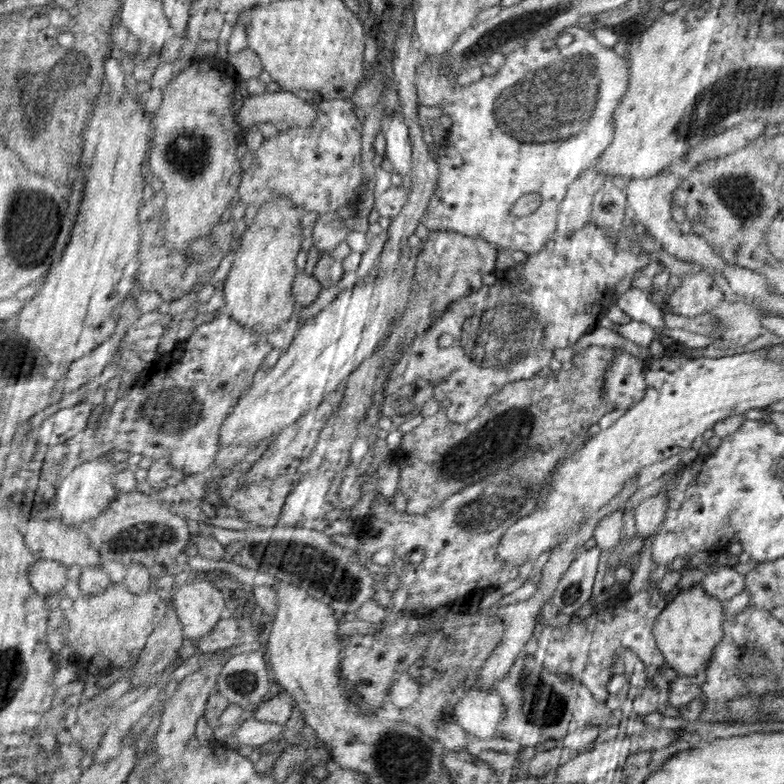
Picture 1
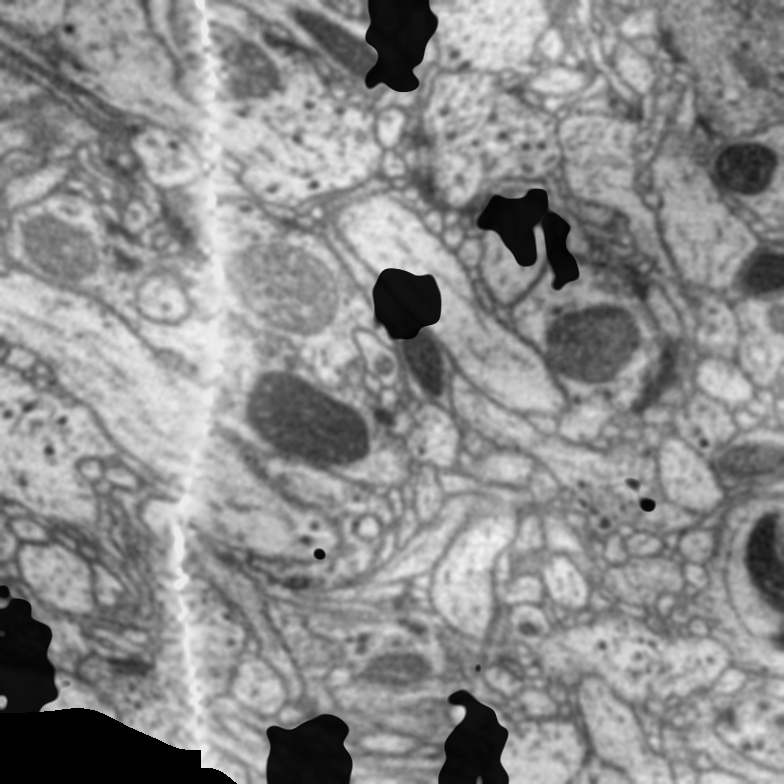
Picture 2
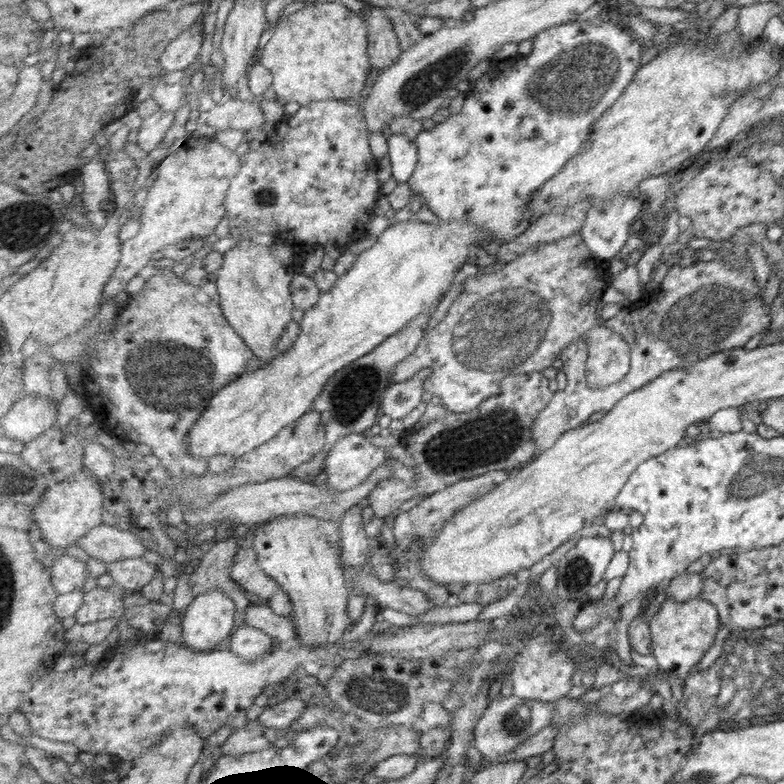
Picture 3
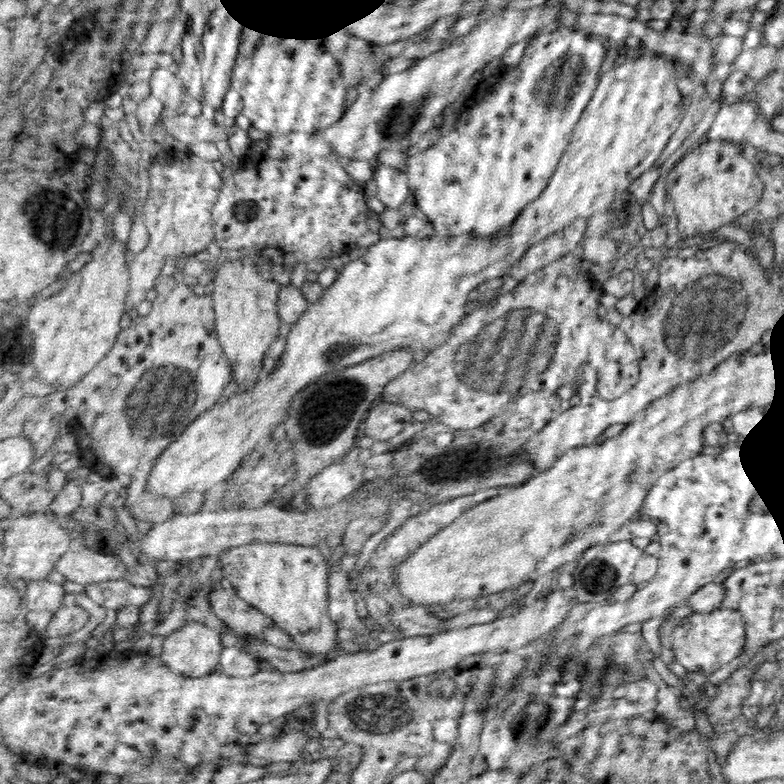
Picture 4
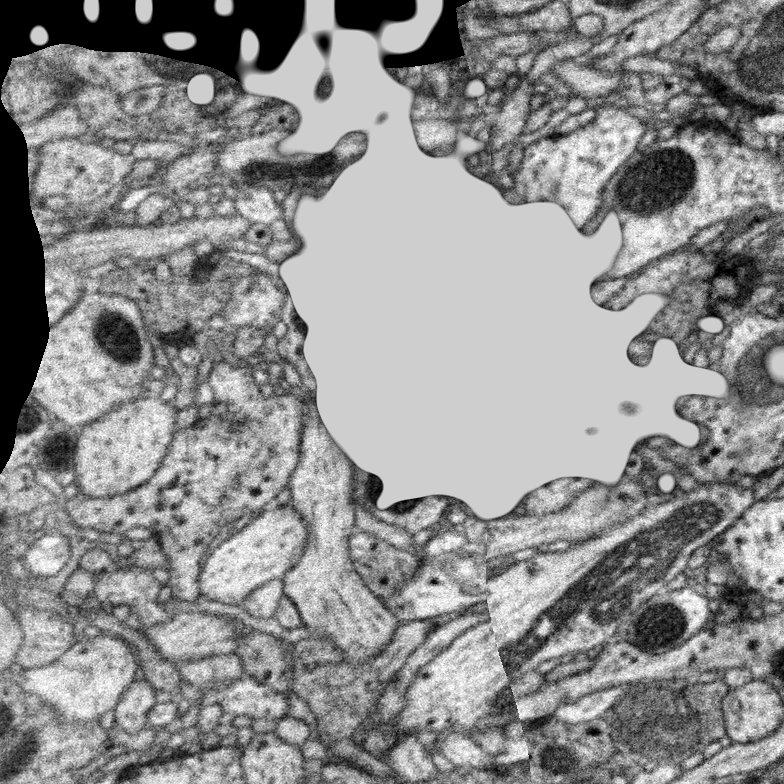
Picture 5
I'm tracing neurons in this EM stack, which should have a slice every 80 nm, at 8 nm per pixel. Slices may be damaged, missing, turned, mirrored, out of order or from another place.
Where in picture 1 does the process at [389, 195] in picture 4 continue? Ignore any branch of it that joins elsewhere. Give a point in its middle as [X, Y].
[399, 152]

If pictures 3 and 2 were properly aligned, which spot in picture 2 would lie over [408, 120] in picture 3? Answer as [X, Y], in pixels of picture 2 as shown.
[384, 99]

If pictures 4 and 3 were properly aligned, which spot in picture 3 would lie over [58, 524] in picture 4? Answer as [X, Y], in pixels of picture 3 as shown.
[88, 496]

